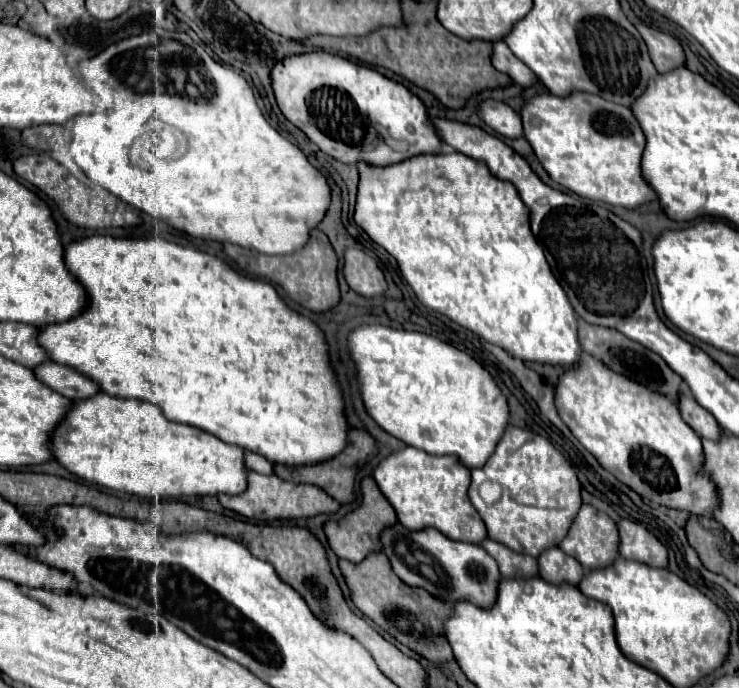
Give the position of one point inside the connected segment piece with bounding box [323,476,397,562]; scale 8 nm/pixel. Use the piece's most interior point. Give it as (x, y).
(355, 535)

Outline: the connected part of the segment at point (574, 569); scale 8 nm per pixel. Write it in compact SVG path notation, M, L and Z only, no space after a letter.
M549 548L541 552L537 564L539 576L547 582L569 582L575 586L577 580L583 578L583 566L575 558L561 552L559 548Z

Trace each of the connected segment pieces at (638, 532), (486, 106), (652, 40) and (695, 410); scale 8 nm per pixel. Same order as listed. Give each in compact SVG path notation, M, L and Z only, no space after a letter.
M619 520L619 556L639 560L649 566L667 566L667 548L641 524L631 520Z
M483 100L477 106L477 114L489 128L493 128L497 134L501 134L505 138L523 136L519 114L499 100Z
M637 24L635 28L639 30L641 38L645 40L647 50L649 50L649 58L653 60L653 64L659 72L669 72L669 70L685 64L683 48L673 36L663 34L659 30L653 30L645 24Z
M683 392L681 394L681 400L679 400L679 410L681 410L681 416L683 420L705 440L715 440L719 442L723 430L721 426L717 424L717 420L705 410L701 408L695 398L689 394L689 392Z

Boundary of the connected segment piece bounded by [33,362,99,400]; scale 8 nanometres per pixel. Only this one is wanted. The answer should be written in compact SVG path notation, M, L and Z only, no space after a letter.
M43 362L33 372L41 382L45 382L45 386L53 388L55 392L59 392L61 396L65 396L69 400L89 398L89 396L99 392L99 386L95 390L93 380L89 380L87 376L79 374L77 370L73 370L69 366L61 366L61 364L55 364L55 362Z

